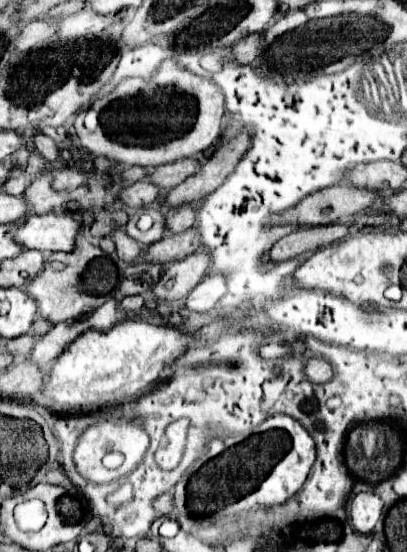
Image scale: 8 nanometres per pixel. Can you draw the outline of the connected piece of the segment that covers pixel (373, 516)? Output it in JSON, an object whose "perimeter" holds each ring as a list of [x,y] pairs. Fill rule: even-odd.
{"perimeter":[[[362,492],[356,494],[350,502],[350,520],[352,526],[360,532],[360,534],[370,534],[376,526],[376,522],[380,520],[384,502],[380,504],[380,496],[372,494],[372,492]]]}

